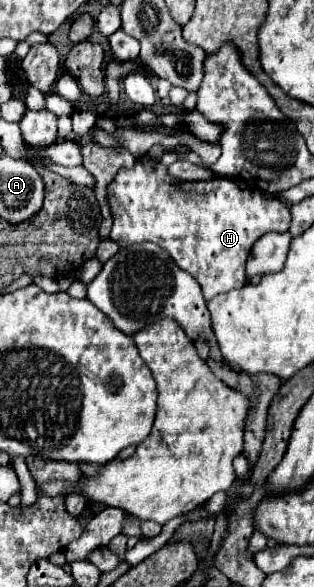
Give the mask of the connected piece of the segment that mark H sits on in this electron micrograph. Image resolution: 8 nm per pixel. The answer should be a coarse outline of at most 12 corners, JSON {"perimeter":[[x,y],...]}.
{"perimeter":[[138,158],[108,186],[118,246],[158,244],[206,300],[246,284],[282,200]]}

